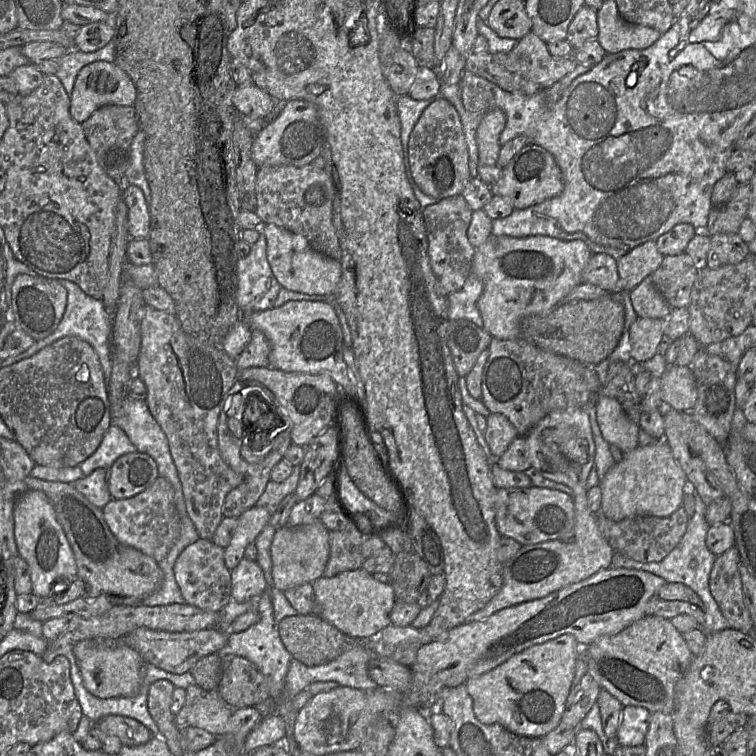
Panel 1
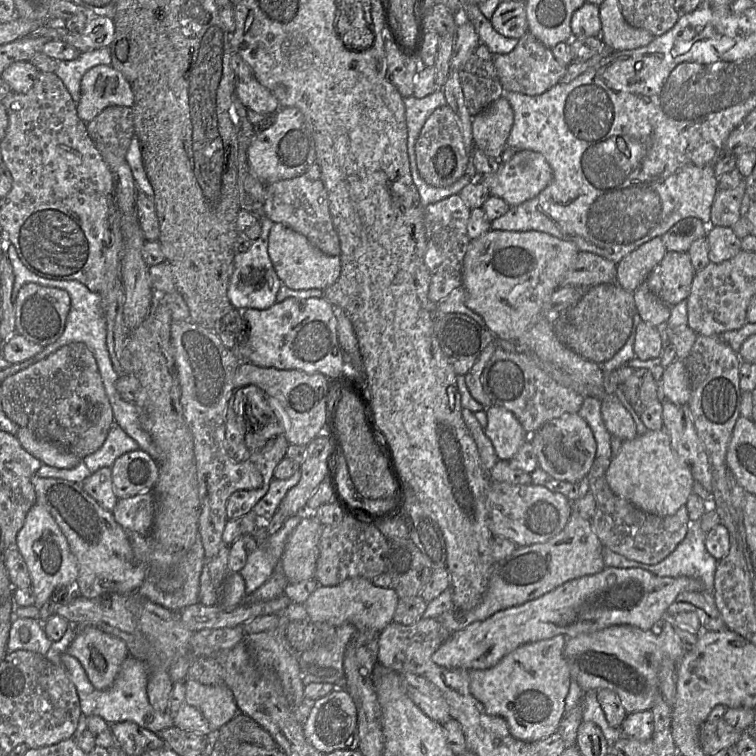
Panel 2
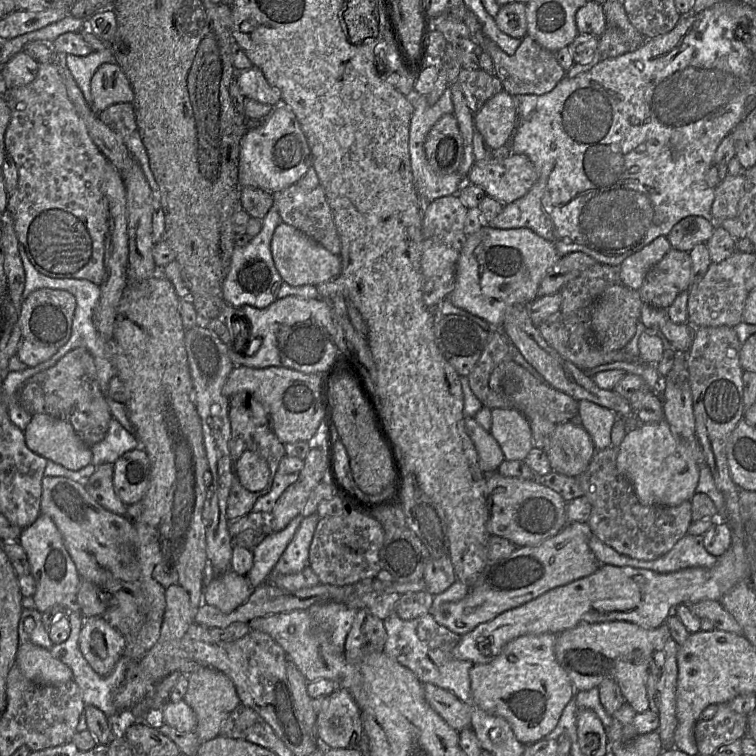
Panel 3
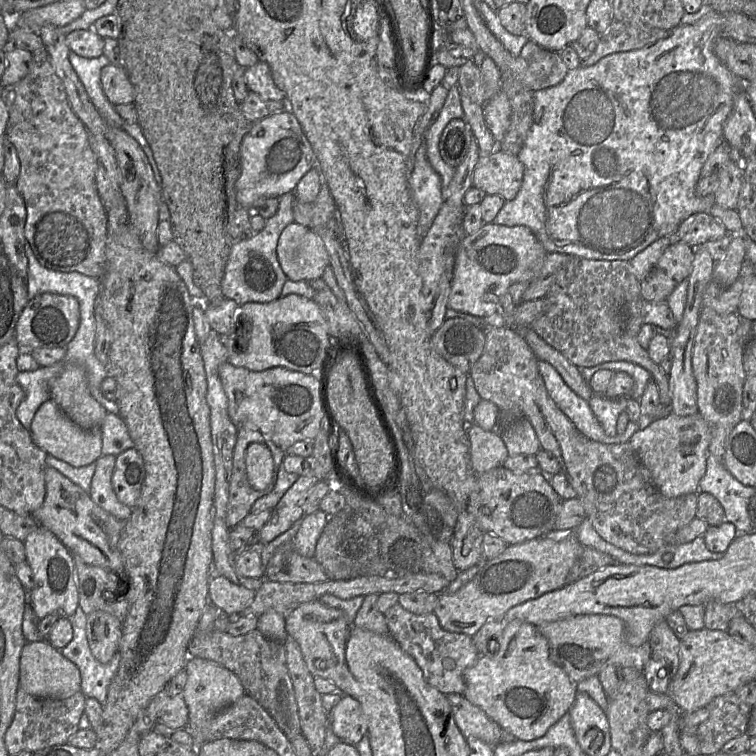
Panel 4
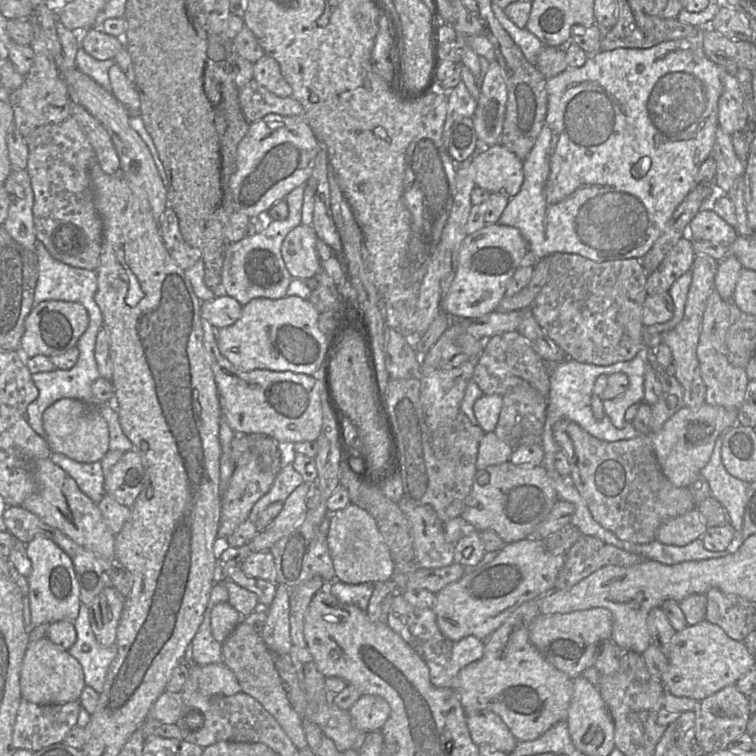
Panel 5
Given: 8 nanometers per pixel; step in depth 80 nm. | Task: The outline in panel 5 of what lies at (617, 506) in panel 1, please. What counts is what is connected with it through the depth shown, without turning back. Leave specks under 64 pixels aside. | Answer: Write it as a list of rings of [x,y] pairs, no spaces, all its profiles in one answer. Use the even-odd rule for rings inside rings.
[[[703,403],[699,408],[683,407],[669,418],[657,432],[648,434],[651,438],[657,461],[664,475],[676,487],[689,487],[701,474],[713,452],[719,435],[738,424],[739,408]]]

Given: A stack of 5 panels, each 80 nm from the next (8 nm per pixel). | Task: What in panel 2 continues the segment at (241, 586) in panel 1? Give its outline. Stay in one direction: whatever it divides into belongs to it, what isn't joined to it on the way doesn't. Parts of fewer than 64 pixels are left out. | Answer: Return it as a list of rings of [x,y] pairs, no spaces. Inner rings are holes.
[[[299,515],[288,517],[282,527],[271,534],[265,543],[259,545],[253,552],[248,553],[246,564],[239,571],[245,581],[247,595],[252,594],[268,580],[282,556],[288,537],[300,521]]]

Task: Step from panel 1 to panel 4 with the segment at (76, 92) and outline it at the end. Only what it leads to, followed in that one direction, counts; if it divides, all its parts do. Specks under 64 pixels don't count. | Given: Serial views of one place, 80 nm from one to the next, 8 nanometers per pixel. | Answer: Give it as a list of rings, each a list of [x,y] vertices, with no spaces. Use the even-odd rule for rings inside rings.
[[[109,64],[101,71],[101,86],[108,101],[116,106],[135,101],[135,90],[124,69]]]

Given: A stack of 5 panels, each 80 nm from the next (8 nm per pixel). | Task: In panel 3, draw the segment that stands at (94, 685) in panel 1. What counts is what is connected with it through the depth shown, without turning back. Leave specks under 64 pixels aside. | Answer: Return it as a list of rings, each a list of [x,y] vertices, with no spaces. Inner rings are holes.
[[[101,617],[85,619],[79,635],[79,649],[100,676],[112,672],[126,647],[125,637]]]

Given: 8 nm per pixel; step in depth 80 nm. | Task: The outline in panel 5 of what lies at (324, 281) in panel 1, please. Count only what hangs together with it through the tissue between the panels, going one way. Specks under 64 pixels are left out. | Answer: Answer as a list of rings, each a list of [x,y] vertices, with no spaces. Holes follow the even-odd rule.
[[[305,224],[295,227],[284,238],[281,255],[293,278],[312,278],[321,271],[316,249],[317,240],[318,236],[314,229]]]

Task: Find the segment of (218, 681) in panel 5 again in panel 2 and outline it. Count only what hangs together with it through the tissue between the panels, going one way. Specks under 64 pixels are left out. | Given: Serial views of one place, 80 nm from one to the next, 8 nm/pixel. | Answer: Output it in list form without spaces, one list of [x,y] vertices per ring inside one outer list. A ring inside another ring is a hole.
[[[186,678],[184,685],[185,703],[202,713],[213,733],[239,712],[233,693],[225,683],[204,685]]]

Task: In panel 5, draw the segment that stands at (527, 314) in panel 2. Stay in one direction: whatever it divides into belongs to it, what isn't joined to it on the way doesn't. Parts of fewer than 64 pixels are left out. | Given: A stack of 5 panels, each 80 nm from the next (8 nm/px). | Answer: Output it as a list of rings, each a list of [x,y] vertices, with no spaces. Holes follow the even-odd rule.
[[[486,224],[462,241],[455,277],[441,302],[442,311],[456,318],[478,318],[496,310],[516,270],[521,265],[535,266],[536,262],[519,229]]]

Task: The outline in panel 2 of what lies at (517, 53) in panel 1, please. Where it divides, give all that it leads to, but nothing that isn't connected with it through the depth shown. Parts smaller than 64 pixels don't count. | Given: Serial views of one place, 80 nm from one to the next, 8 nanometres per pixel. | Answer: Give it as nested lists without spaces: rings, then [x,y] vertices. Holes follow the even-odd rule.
[[[525,33],[516,47],[507,54],[493,54],[497,77],[506,91],[527,95],[539,95],[556,85],[565,75],[567,66],[554,57],[551,48],[545,46],[532,33]]]

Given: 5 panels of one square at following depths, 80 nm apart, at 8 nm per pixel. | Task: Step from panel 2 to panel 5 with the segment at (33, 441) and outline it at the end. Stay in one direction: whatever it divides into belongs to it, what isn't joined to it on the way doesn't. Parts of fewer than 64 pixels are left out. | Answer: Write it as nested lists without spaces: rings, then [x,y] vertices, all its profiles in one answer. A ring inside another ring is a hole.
[[[63,398],[43,413],[44,438],[52,453],[63,454],[80,463],[93,463],[109,451],[109,428],[99,407],[81,400]]]

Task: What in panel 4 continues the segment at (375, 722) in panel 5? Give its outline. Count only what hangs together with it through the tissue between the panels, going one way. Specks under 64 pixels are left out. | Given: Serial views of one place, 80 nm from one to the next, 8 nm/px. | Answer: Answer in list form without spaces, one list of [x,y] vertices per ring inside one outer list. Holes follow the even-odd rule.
[[[345,694],[328,712],[328,726],[340,741],[351,745],[356,745],[368,730],[361,704]]]

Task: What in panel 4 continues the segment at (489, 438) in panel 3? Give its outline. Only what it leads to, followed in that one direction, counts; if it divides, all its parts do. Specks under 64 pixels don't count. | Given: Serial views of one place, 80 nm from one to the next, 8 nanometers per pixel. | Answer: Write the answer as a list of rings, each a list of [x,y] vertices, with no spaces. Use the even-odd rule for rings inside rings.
[[[467,424],[470,442],[470,465],[477,474],[502,466],[508,451],[498,430],[485,431],[476,424]]]

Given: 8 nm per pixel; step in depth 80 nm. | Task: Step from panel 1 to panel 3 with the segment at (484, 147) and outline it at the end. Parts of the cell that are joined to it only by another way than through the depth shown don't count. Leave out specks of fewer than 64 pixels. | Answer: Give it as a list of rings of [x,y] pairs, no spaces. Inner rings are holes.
[[[504,89],[495,94],[474,114],[473,122],[485,143],[496,154],[503,154],[517,126],[514,96]]]

